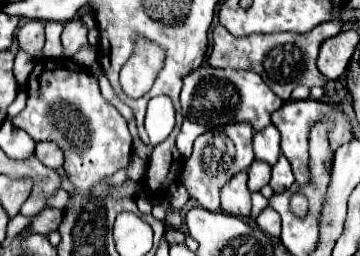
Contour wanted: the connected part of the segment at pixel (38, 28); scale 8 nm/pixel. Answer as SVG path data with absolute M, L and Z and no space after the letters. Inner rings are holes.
M27 20L17 34L17 44L19 44L19 48L27 50L31 56L35 52L39 52L45 44L45 22Z

